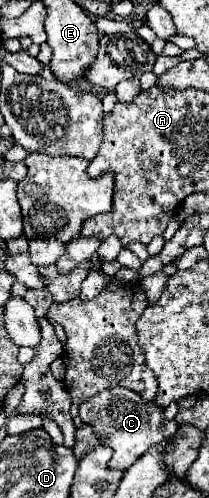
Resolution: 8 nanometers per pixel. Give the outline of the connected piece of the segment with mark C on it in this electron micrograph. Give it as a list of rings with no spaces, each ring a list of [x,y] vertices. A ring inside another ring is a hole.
[[[109,388],[87,402],[81,404],[81,420],[83,424],[89,424],[95,432],[95,436],[101,440],[101,444],[113,448],[113,458],[109,460],[111,470],[125,472],[137,458],[141,458],[151,446],[161,444],[163,440],[171,438],[177,432],[175,420],[163,418],[163,408],[155,404],[143,404],[141,396],[137,396],[129,388]]]

